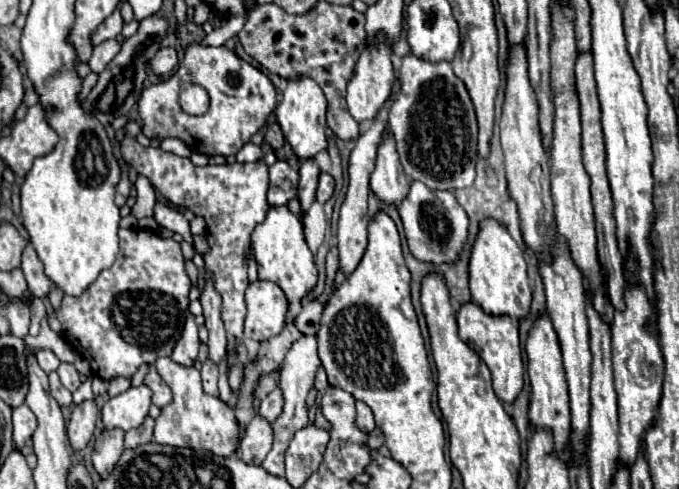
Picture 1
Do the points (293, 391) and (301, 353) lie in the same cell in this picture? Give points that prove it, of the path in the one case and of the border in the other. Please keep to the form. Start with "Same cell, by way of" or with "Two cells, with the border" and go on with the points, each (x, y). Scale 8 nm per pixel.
Same cell, by way of (293, 372)

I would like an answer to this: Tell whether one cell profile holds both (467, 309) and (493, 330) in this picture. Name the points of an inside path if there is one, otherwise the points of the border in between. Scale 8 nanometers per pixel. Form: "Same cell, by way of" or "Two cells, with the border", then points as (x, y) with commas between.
Same cell, by way of (492, 326)

